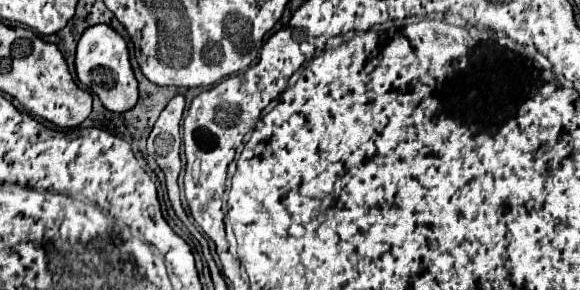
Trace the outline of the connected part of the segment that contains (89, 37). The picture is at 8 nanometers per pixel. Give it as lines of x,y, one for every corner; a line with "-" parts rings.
94,24
84,30
76,48
76,76
112,112
126,112
138,100
138,80
134,76
126,40
108,24

